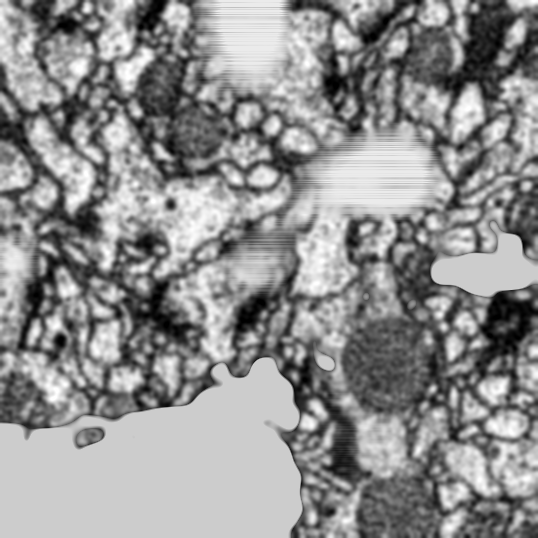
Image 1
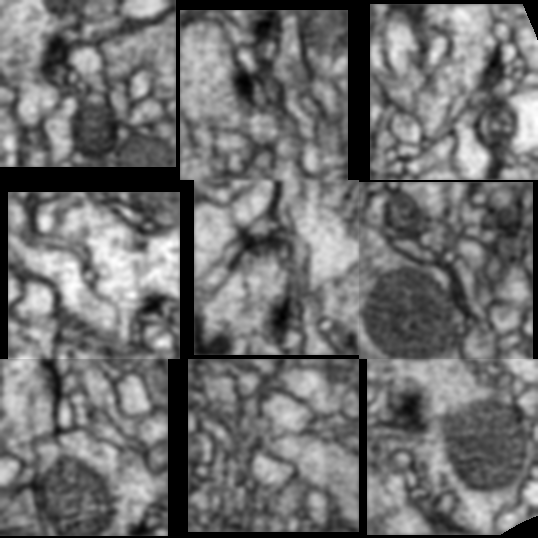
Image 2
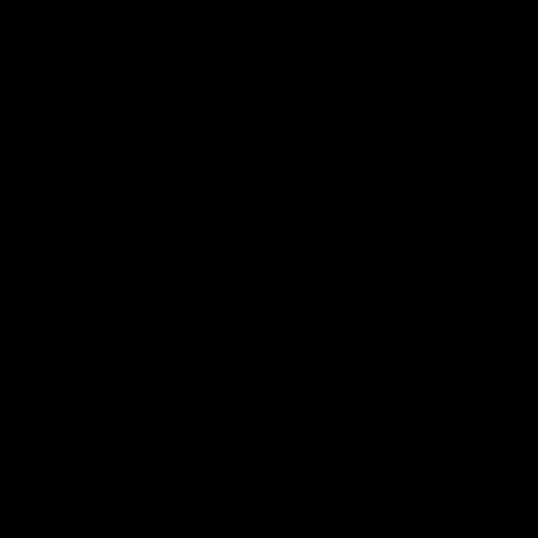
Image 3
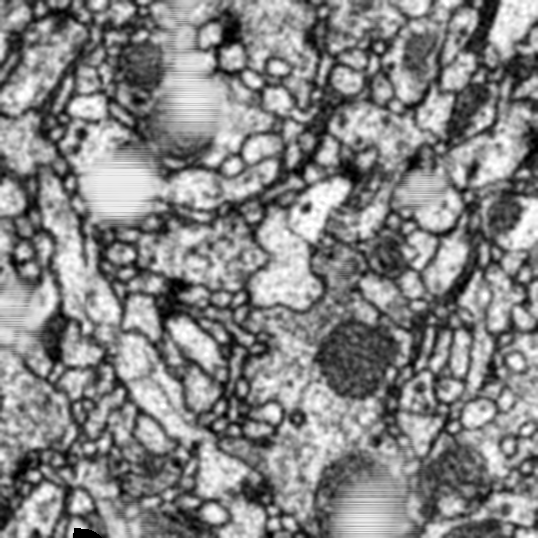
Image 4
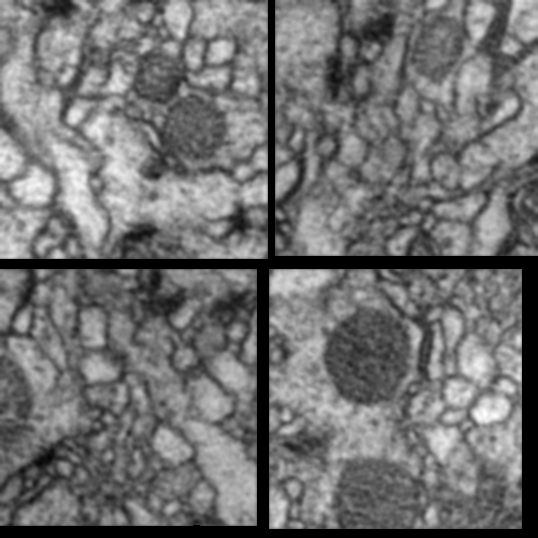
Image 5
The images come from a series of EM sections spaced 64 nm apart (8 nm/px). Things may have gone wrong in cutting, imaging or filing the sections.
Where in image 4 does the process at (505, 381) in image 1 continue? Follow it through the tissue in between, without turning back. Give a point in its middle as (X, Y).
(463, 341)

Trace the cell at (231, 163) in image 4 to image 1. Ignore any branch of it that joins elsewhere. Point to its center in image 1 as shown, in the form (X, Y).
(235, 177)

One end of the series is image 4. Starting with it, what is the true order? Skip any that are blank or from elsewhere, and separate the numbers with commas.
4, 5, 2, 1

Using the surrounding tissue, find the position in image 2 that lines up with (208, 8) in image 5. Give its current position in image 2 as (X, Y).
(114, 46)

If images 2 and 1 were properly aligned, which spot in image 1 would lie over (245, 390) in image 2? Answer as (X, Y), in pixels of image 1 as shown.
(191, 374)

